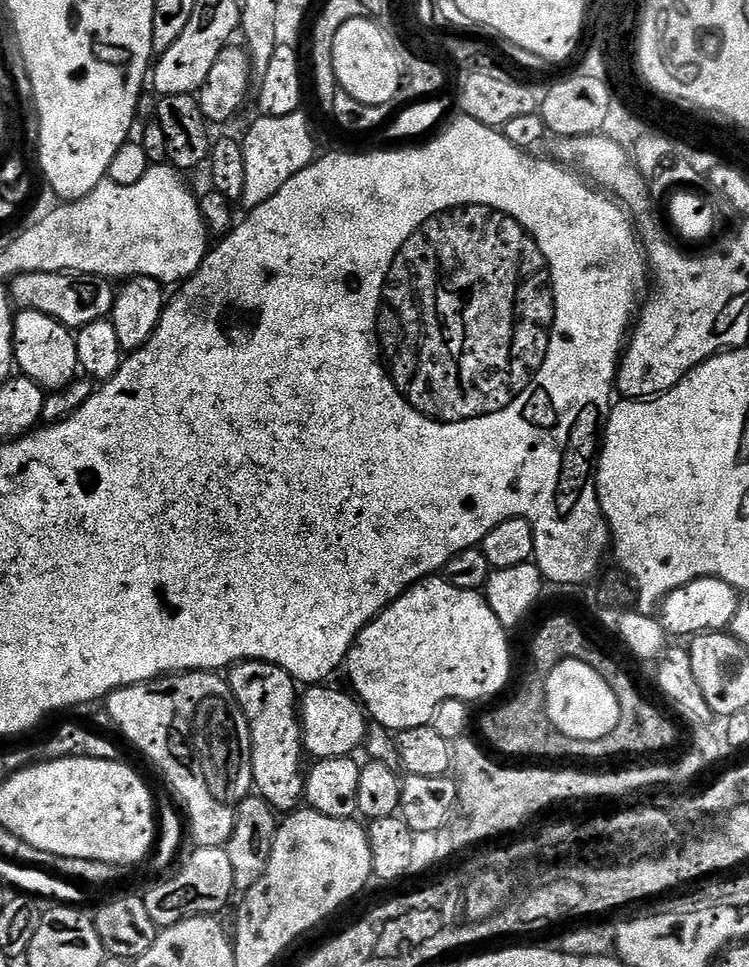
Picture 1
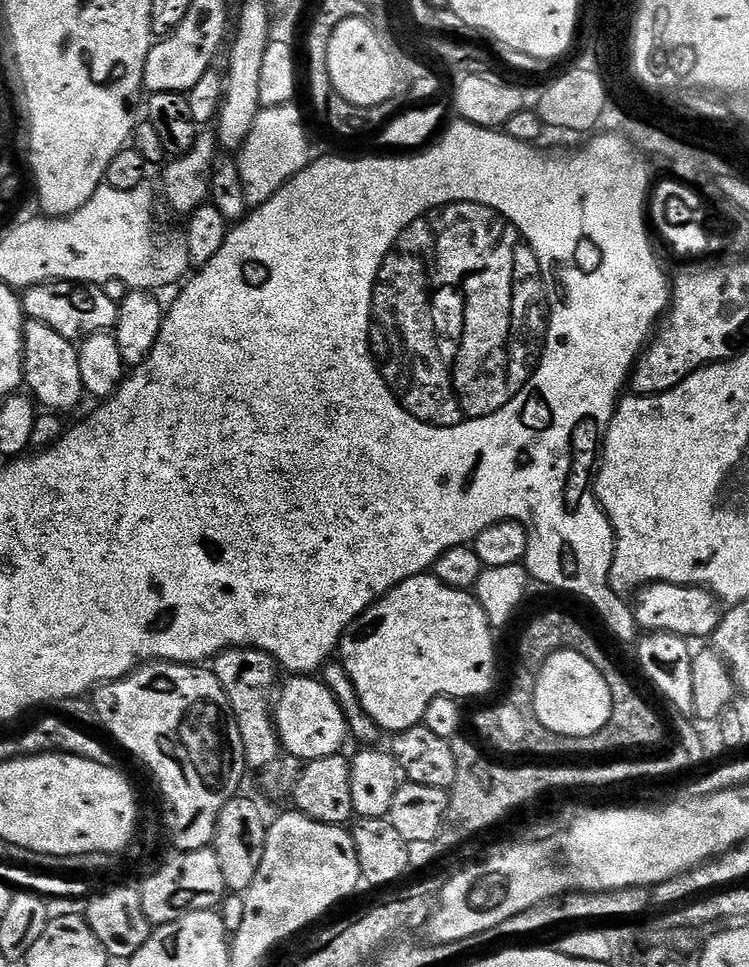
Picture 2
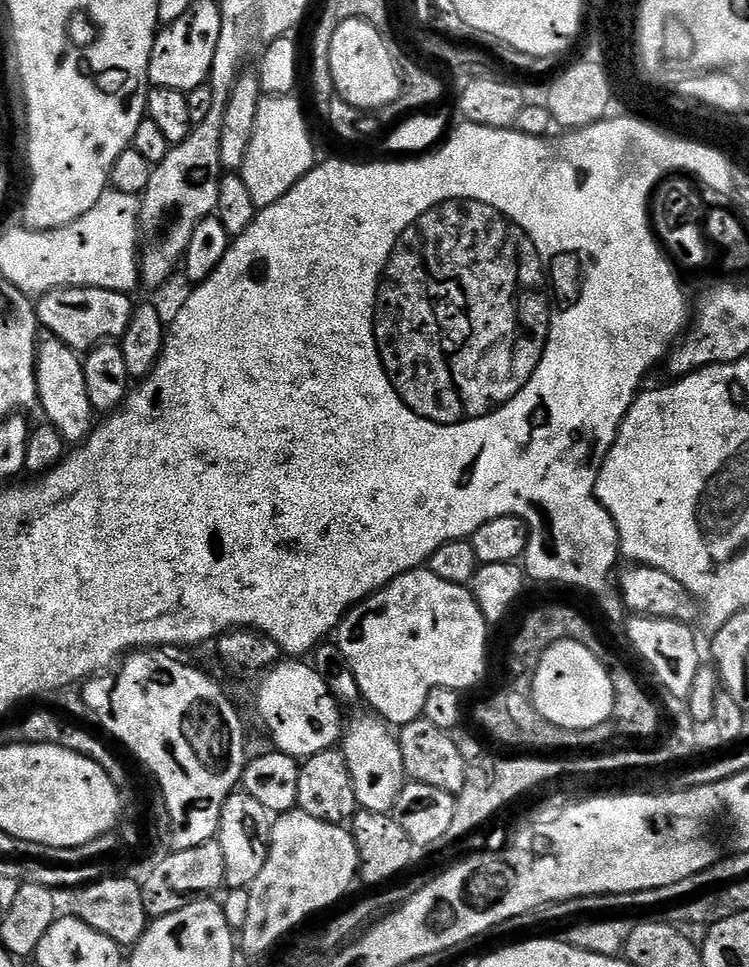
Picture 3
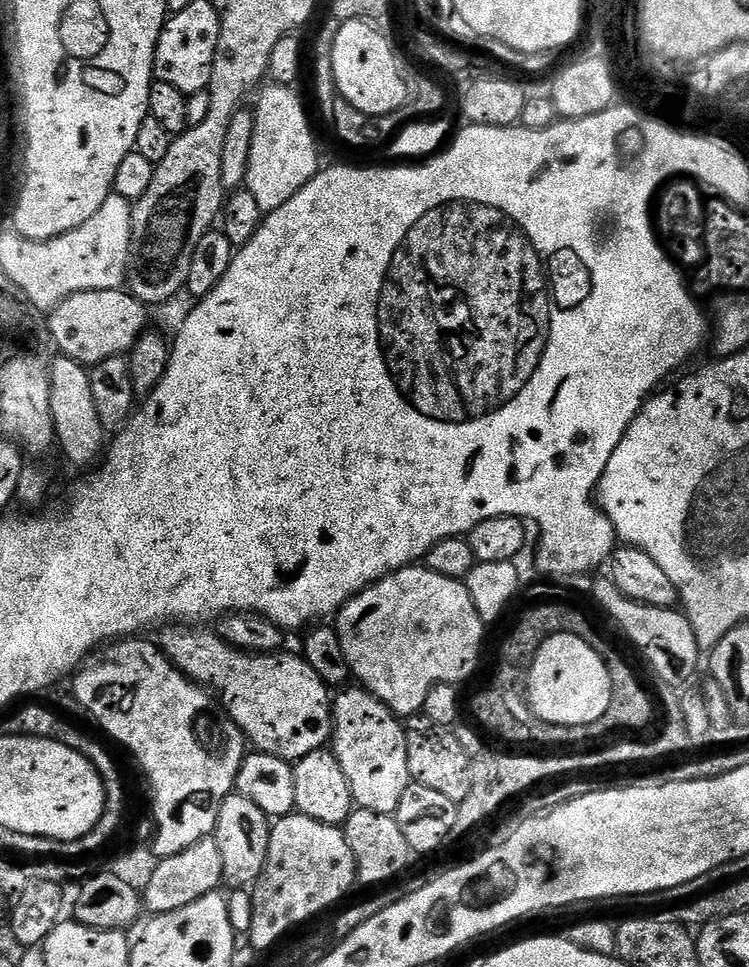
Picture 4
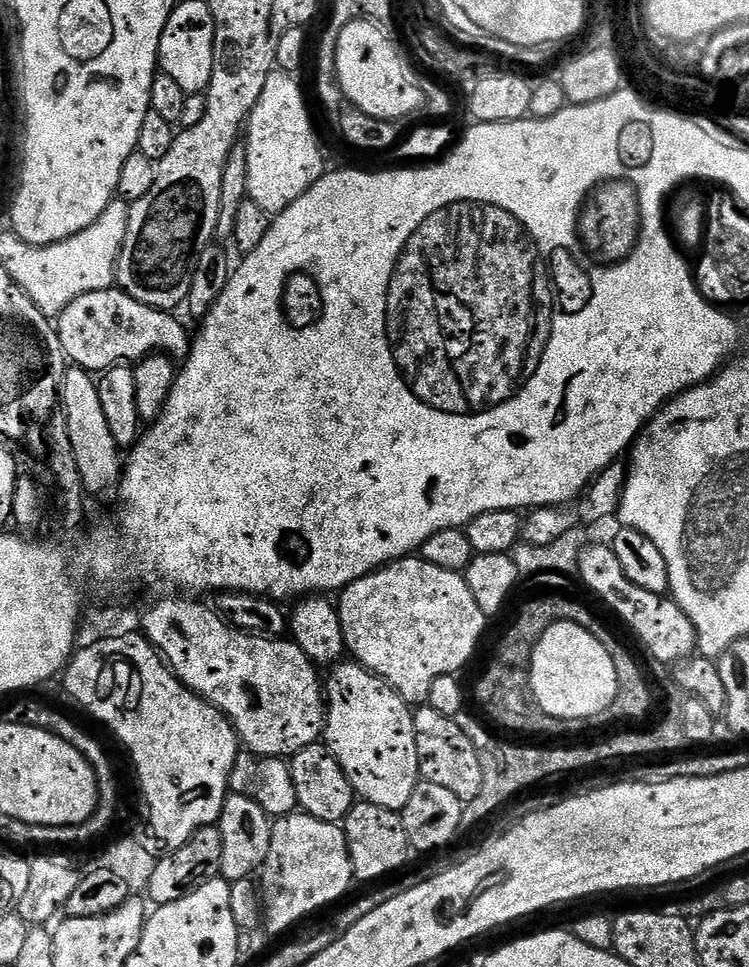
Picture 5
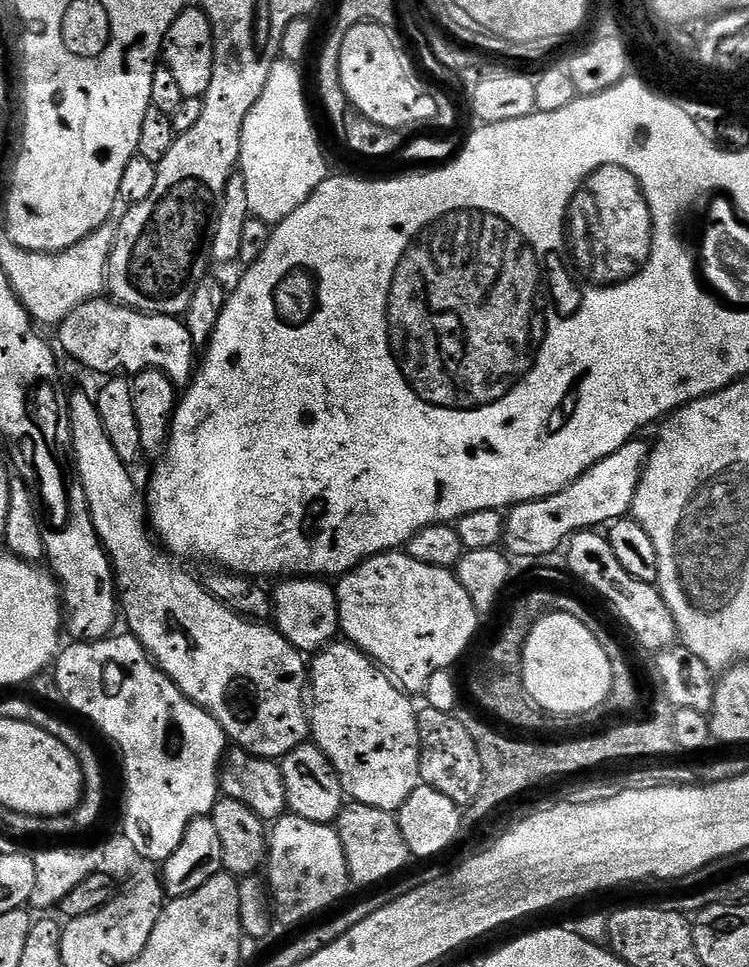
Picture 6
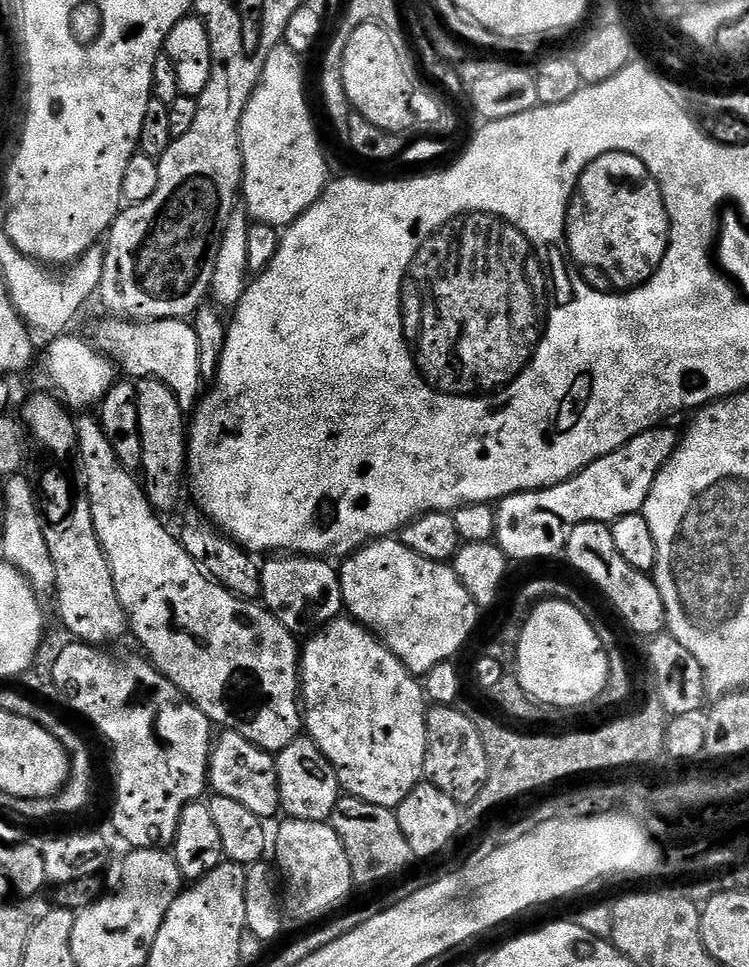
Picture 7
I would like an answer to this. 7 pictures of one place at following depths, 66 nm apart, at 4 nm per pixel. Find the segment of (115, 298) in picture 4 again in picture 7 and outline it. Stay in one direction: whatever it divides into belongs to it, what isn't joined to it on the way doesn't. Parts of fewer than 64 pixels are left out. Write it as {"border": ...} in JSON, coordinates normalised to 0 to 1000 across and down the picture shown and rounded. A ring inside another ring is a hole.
{"border":[[[143,330],[134,331],[124,337],[120,355],[156,377],[164,388],[166,385],[171,388],[167,390],[183,394],[202,391],[220,397],[235,408],[238,420],[243,420],[247,428],[255,427],[270,408],[264,345],[260,338],[250,330],[196,333]]]}

